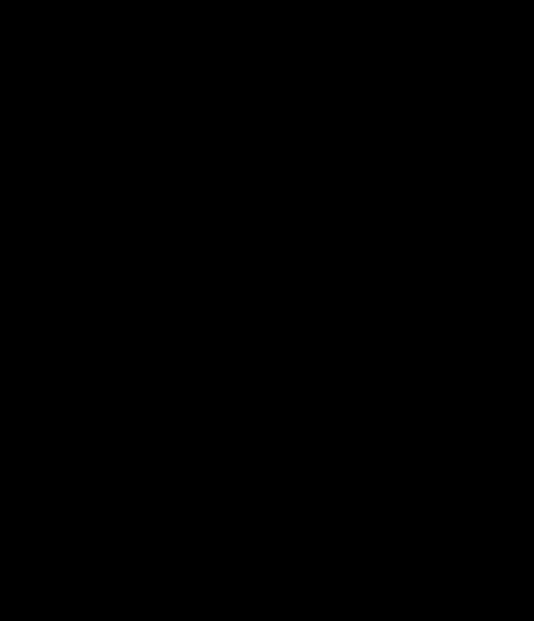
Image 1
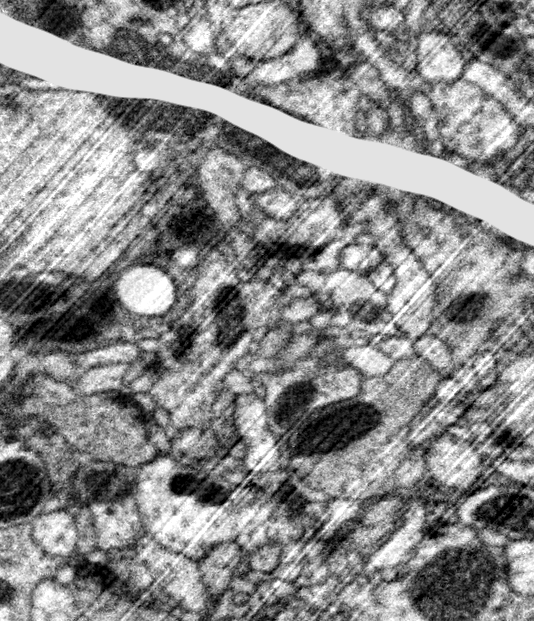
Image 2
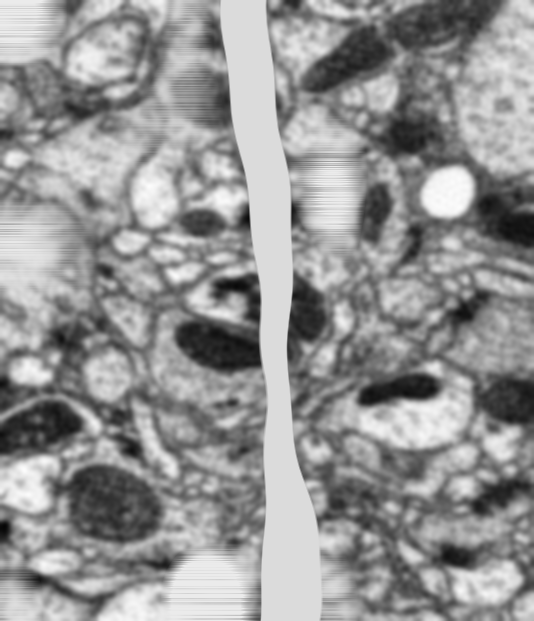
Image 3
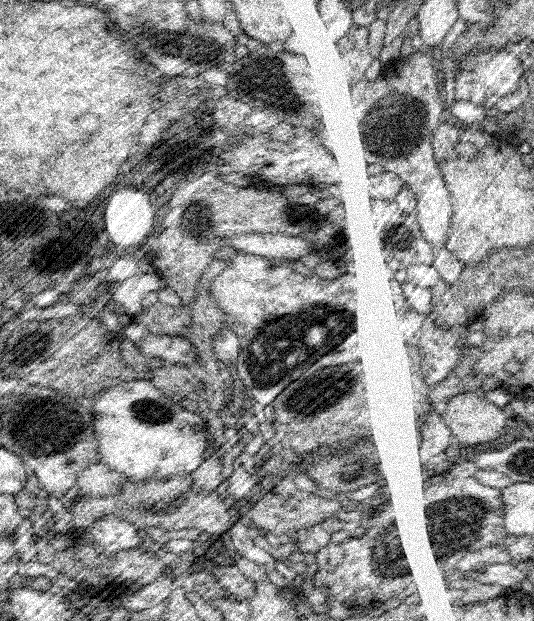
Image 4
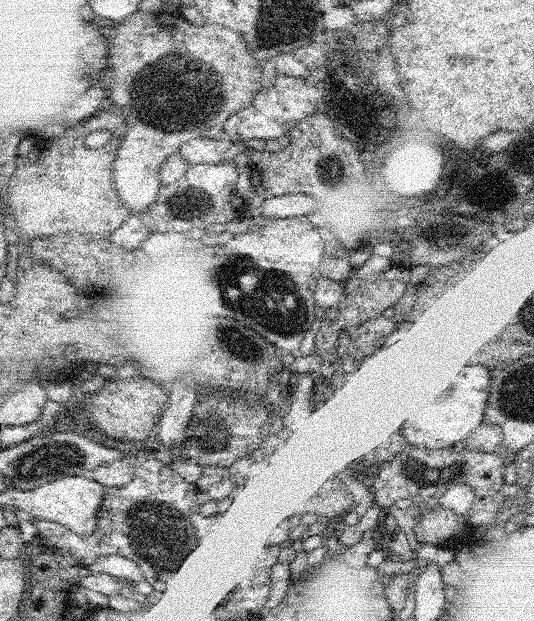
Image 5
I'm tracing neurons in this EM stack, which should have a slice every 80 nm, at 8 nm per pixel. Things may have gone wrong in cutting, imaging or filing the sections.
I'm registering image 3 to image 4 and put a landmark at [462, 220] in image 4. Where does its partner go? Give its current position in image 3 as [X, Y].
[117, 187]

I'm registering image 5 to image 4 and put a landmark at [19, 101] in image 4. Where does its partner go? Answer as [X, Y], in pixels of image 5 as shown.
[516, 36]

